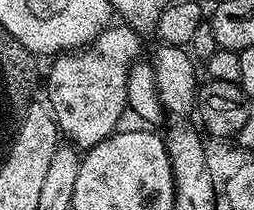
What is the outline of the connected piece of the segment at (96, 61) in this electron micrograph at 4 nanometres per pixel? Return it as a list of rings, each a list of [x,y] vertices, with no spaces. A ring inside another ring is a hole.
[[[110,24],[84,51],[54,56],[49,69],[47,104],[57,118],[57,127],[78,150],[90,149],[118,132],[121,112],[127,109],[129,67],[142,56],[142,38],[130,25]]]

